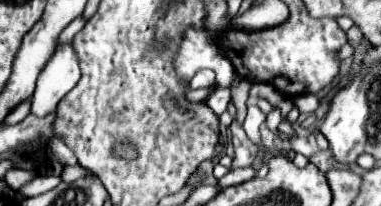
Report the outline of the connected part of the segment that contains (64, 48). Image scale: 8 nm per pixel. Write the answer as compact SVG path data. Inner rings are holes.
M57 43L55 53L51 55L49 63L37 79L31 113L47 115L49 111L55 111L59 99L75 87L79 75L79 57L75 53L73 43Z

